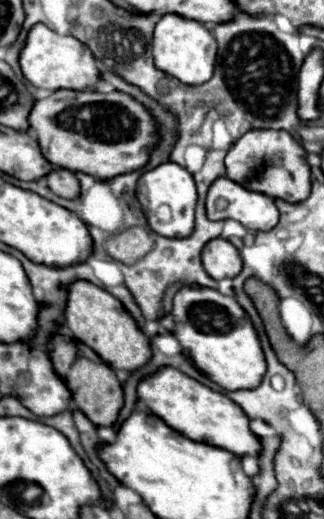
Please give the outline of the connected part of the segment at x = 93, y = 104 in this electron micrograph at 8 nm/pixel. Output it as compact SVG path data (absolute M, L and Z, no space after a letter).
M56 90L52 96L36 100L30 112L30 126L36 130L38 144L48 162L100 180L144 168L150 160L150 152L160 142L158 124L148 108L118 90L110 94Z

